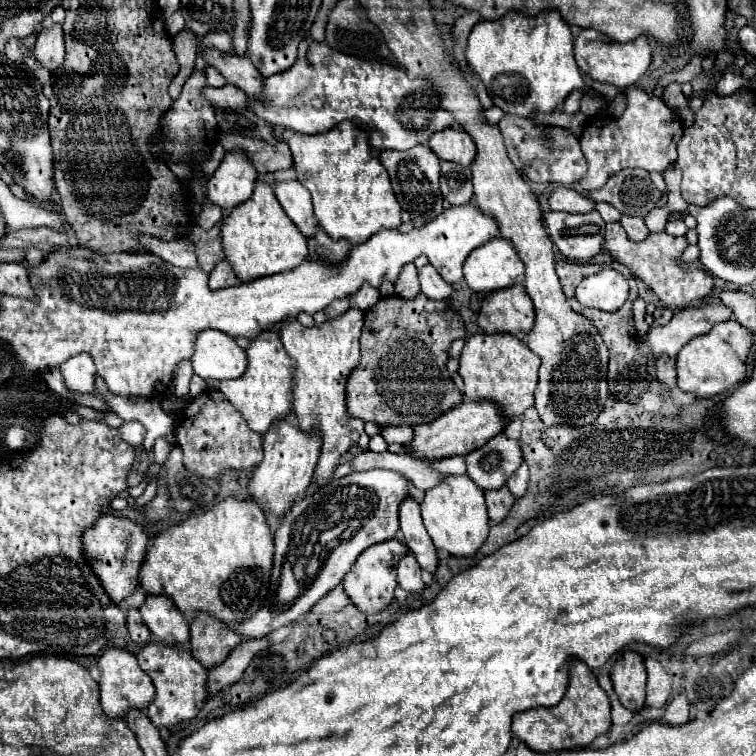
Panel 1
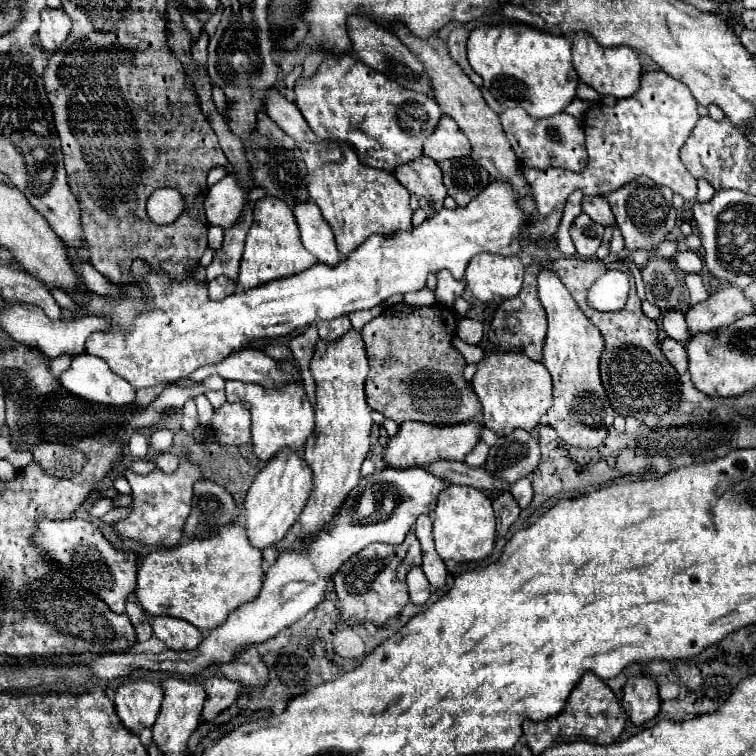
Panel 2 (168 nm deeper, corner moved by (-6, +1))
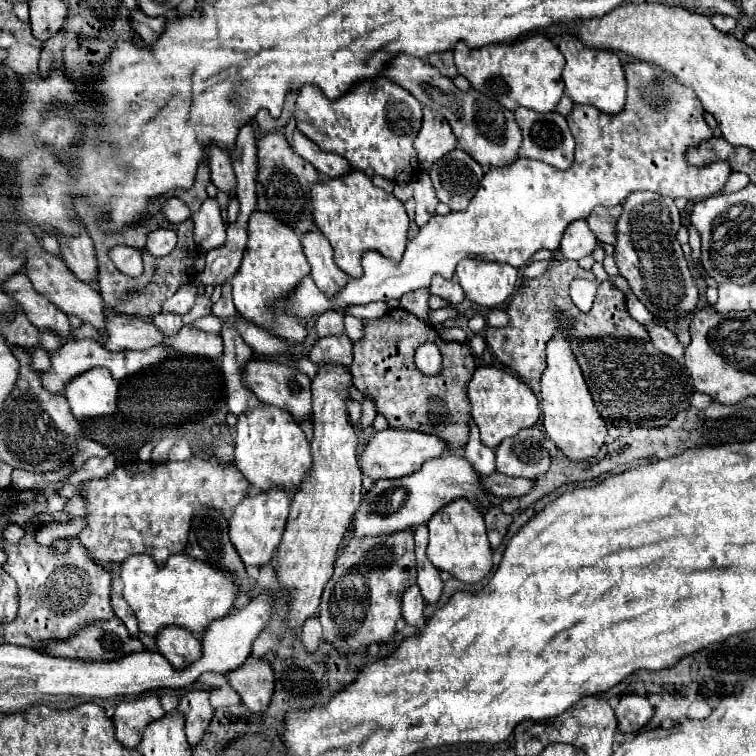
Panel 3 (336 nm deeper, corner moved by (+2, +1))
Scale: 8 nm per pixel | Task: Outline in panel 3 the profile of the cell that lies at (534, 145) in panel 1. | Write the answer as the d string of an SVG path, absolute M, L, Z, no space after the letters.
M516 109L516 121L524 135L520 157L544 161L556 169L568 169L574 161L574 137L560 113L536 113Z

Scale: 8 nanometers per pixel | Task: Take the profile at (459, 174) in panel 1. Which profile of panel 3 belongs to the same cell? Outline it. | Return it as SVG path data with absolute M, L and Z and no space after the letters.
M454 149L448 155L444 155L442 159L438 159L432 169L430 169L430 179L432 185L436 189L436 197L440 203L446 203L452 211L464 211L470 203L470 199L476 195L478 185L484 177L484 169L462 149Z

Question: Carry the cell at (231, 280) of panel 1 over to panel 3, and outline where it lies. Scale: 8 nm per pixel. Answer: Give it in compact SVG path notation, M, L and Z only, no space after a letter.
M200 295L200 297L196 299L194 307L192 307L186 315L182 315L182 321L184 321L184 325L190 325L190 323L194 323L196 319L206 317L206 315L210 315L210 313L212 313L212 301L210 301L210 297L208 297L208 295Z

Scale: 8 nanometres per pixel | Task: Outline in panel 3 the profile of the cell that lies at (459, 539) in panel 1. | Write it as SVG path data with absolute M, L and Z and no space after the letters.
M454 501L452 505L446 505L428 521L428 529L430 529L428 557L436 569L448 571L452 577L468 585L482 581L482 577L490 573L492 551L486 537L484 517L468 501Z

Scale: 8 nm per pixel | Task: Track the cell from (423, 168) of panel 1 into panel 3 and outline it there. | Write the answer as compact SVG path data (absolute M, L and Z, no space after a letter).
M418 173L418 177L414 179L414 199L416 199L414 221L416 221L418 227L422 227L434 215L436 205L438 205L438 199L436 199L436 193L432 189L428 173Z

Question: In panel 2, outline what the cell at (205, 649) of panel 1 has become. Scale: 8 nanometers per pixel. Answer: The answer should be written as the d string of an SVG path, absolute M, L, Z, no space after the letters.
M254 645L244 647L240 653L236 653L236 657L230 663L222 663L222 665L218 665L218 669L222 671L224 677L228 677L232 681L240 681L246 687L248 685L264 687L266 679L268 679L266 665L262 663Z

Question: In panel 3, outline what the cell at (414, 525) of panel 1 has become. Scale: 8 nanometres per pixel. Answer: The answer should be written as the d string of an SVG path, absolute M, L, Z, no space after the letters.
M420 525L414 529L416 535L416 569L418 569L418 587L426 603L436 603L442 595L442 579L438 569L426 557L428 545L428 527Z

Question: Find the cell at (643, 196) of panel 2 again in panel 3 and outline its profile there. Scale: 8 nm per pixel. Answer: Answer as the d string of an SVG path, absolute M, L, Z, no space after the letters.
M644 191L632 193L622 207L624 213L618 221L618 243L614 251L620 277L628 281L632 293L652 315L670 321L686 317L698 305L698 285L676 239L682 221L674 199Z

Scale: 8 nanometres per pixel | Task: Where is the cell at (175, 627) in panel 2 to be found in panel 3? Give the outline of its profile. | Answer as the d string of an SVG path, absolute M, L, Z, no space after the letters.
M166 627L158 633L156 641L158 641L160 653L168 657L168 663L172 663L174 669L186 669L196 659L200 659L200 653L202 653L200 639L186 629Z

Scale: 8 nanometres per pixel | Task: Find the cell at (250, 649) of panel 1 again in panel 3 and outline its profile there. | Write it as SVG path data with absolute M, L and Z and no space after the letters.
M188 691L180 699L178 713L184 717L184 731L190 747L194 747L202 739L208 723L212 721L214 709L208 697L210 697L208 691Z

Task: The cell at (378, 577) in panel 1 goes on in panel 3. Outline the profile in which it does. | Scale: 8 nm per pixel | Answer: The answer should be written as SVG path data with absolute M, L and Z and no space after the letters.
M412 529L396 531L392 537L352 537L338 555L334 575L322 595L320 623L324 641L330 643L338 655L362 653L362 649L372 643L388 643L396 633L396 621L402 617L402 595L412 585L416 585Z

